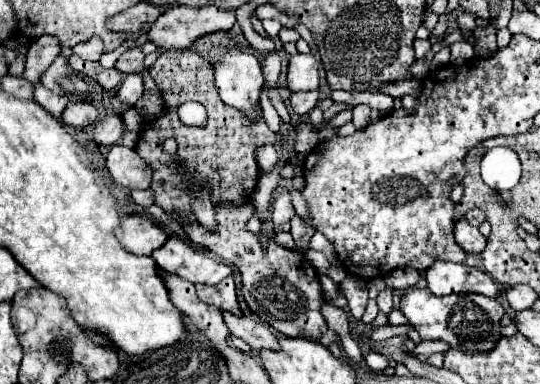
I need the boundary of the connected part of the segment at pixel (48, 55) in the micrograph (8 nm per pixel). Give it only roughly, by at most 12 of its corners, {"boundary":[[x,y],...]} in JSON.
{"boundary":[[41,35],[27,53],[25,77],[39,83],[41,73],[61,53],[57,37]]}

